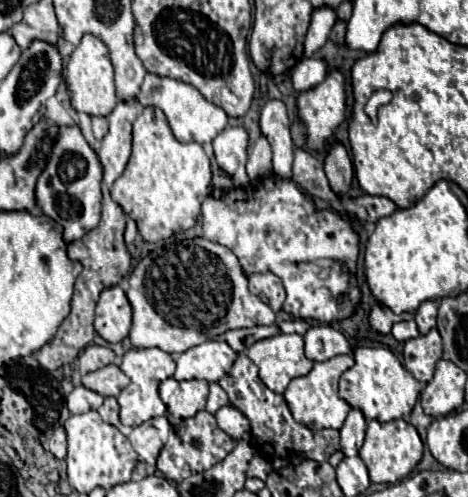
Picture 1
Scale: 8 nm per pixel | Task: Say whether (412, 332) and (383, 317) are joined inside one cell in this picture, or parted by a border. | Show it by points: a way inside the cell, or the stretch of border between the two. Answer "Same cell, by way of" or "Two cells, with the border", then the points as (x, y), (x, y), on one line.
Two cells, with the border (390, 337), (394, 324), (397, 324), (398, 322), (403, 322), (404, 320), (411, 320), (414, 318)

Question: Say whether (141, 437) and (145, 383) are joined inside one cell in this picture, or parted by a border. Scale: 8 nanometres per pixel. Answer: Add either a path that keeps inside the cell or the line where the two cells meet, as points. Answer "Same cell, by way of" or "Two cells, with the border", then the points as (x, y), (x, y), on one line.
Two cells, with the border (133, 427), (139, 426), (140, 424), (143, 424), (144, 422), (151, 420), (152, 418), (168, 415)

